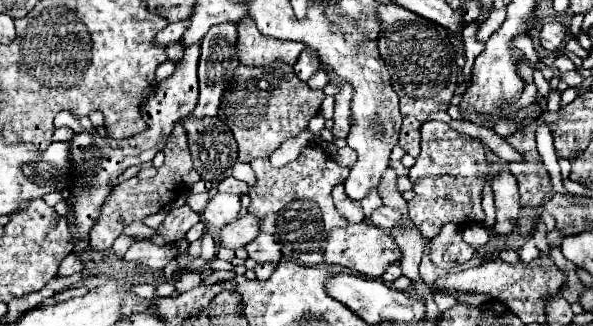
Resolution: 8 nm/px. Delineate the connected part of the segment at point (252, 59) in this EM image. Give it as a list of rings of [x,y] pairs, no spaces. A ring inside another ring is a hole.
[[[245,18],[239,22],[239,38],[237,38],[237,54],[239,62],[245,66],[269,66],[275,60],[283,60],[287,64],[295,64],[297,56],[305,50],[301,42],[275,40],[263,36],[253,18]]]

